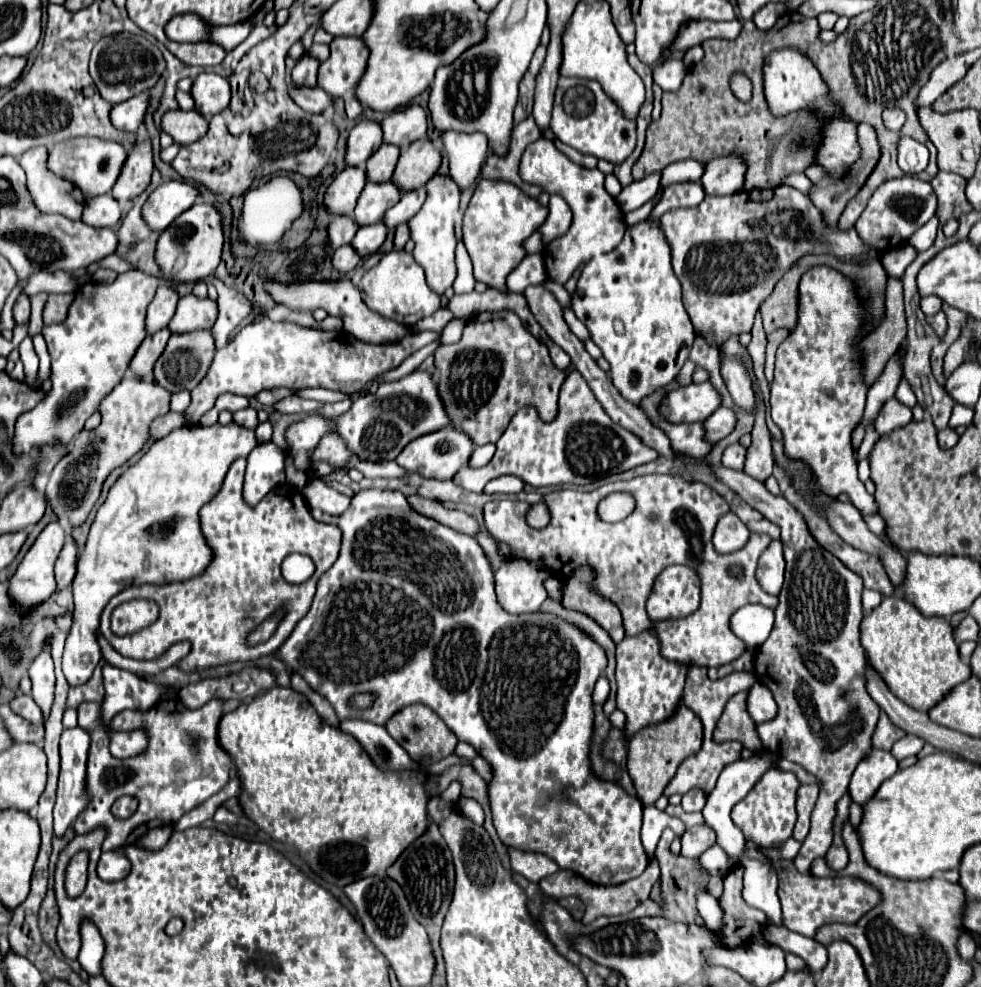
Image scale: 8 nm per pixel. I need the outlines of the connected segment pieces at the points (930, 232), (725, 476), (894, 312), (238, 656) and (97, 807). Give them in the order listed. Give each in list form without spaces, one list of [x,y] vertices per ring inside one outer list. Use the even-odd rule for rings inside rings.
[[[934,216],[930,218],[918,232],[914,232],[914,236],[910,238],[910,244],[922,252],[922,250],[928,250],[932,244],[934,244],[934,238],[936,238],[936,232],[938,232],[938,226],[940,226],[940,218]]]
[[[714,464],[714,466],[712,466],[712,474],[714,474],[722,484],[726,484],[732,492],[736,492],[744,502],[748,502],[748,504],[750,504],[752,508],[756,508],[758,512],[766,514],[768,520],[776,522],[776,524],[782,528],[782,544],[784,544],[784,558],[786,558],[786,580],[784,580],[782,592],[780,592],[780,596],[778,596],[780,602],[778,602],[778,606],[776,606],[776,610],[774,610],[774,628],[772,628],[772,632],[770,632],[770,636],[766,638],[766,642],[758,648],[758,652],[756,652],[756,662],[754,662],[754,672],[756,672],[758,680],[772,692],[772,696],[774,696],[774,700],[776,700],[776,704],[778,704],[778,712],[776,712],[776,716],[774,716],[772,720],[768,720],[768,722],[764,722],[764,724],[756,724],[756,732],[758,732],[758,738],[760,738],[764,750],[768,750],[768,752],[774,754],[774,756],[790,758],[790,760],[794,760],[796,764],[802,764],[802,768],[804,768],[806,772],[810,772],[810,774],[818,776],[820,780],[824,780],[824,798],[818,798],[816,808],[814,808],[814,812],[812,812],[812,828],[810,828],[810,834],[806,836],[806,840],[802,842],[802,848],[800,848],[798,856],[794,858],[794,866],[798,868],[798,872],[806,874],[806,872],[810,870],[812,860],[824,856],[826,850],[828,850],[830,844],[832,844],[832,818],[834,818],[834,814],[836,814],[834,806],[836,806],[836,802],[848,792],[850,776],[852,776],[852,772],[854,772],[858,760],[862,760],[862,756],[866,756],[866,752],[870,752],[870,748],[872,748],[872,732],[874,732],[876,722],[878,722],[878,716],[880,716],[878,704],[874,704],[874,700],[870,698],[870,694],[868,694],[868,690],[866,690],[866,664],[868,664],[868,662],[866,662],[866,654],[864,654],[864,650],[862,650],[862,646],[860,646],[860,632],[858,632],[860,620],[862,620],[862,616],[864,616],[864,614],[862,614],[862,604],[860,604],[860,594],[862,594],[862,588],[864,588],[864,586],[862,586],[862,578],[860,578],[858,574],[850,572],[842,562],[838,562],[834,556],[830,556],[830,552],[826,552],[824,548],[818,548],[818,544],[812,540],[810,532],[806,532],[806,524],[804,524],[802,516],[800,516],[800,514],[798,514],[798,512],[796,512],[782,496],[770,494],[770,492],[764,488],[764,484],[758,482],[756,478],[752,478],[752,476],[740,472],[740,470],[726,468],[726,466],[722,466],[722,464]]]
[[[894,276],[888,278],[890,280],[886,282],[886,320],[860,344],[860,350],[864,350],[864,374],[868,386],[872,386],[874,378],[882,374],[890,356],[898,350],[898,346],[906,338],[902,280]]]
[[[246,458],[237,459],[230,466],[218,496],[214,496],[214,500],[210,500],[210,504],[206,504],[200,512],[202,530],[216,552],[214,564],[210,564],[210,570],[206,570],[204,576],[196,576],[196,580],[186,580],[182,584],[144,584],[142,588],[126,588],[108,602],[100,618],[100,632],[118,654],[134,660],[158,658],[172,644],[188,640],[192,644],[192,652],[176,664],[182,672],[208,670],[230,662],[250,662],[272,654],[290,636],[298,620],[306,616],[318,578],[338,558],[342,534],[336,526],[316,522],[310,516],[304,496],[300,498],[300,490],[294,486],[290,488],[290,484],[270,490],[260,504],[246,506],[242,500],[246,466]],[[292,552],[308,554],[316,564],[312,578],[298,586],[286,582],[280,572],[282,560]],[[130,598],[150,598],[158,602],[160,618],[148,628],[142,628],[138,634],[114,636],[110,630],[110,614],[116,608],[116,602],[126,602]],[[280,606],[288,606],[290,610],[272,638],[264,644],[248,648],[244,644],[246,634]]]
[[[210,700],[206,706],[198,710],[188,710],[182,702],[170,706],[170,702],[162,702],[148,712],[125,710],[111,720],[110,729],[100,724],[100,704],[98,702],[82,702],[78,706],[78,724],[90,730],[90,752],[88,752],[88,768],[86,768],[86,794],[88,806],[78,814],[72,828],[76,834],[84,834],[96,826],[106,826],[108,836],[102,844],[102,852],[116,850],[122,846],[138,842],[148,830],[158,826],[176,824],[186,812],[214,796],[228,782],[232,760],[218,746],[216,730],[218,720],[222,716],[222,702]],[[144,726],[148,736],[154,736],[154,746],[150,746],[142,756],[118,760],[112,758],[109,750],[110,731],[128,732]],[[120,796],[132,796],[138,800],[138,808],[130,818],[118,820],[112,824],[112,804]]]

